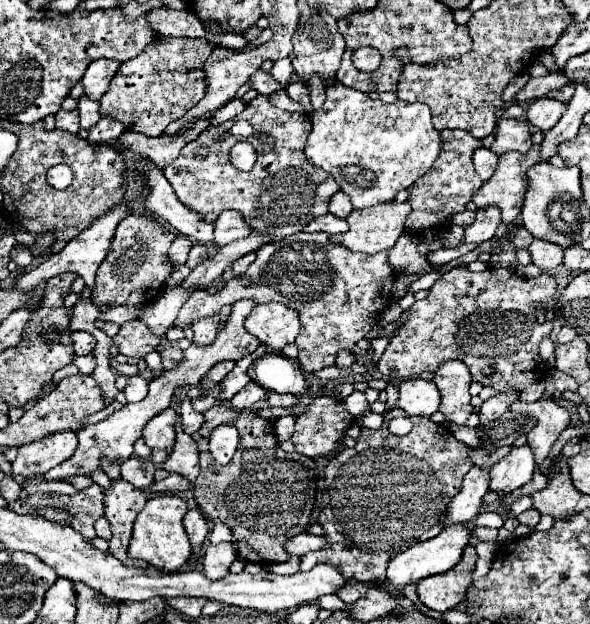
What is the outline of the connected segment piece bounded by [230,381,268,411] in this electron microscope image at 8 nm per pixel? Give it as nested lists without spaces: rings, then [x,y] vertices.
[[[250,381],[242,391],[238,391],[238,393],[230,399],[230,403],[232,403],[232,407],[234,407],[234,409],[242,411],[242,409],[252,407],[256,401],[264,399],[266,395],[268,395],[268,391],[266,391],[266,389],[262,389],[258,383]]]

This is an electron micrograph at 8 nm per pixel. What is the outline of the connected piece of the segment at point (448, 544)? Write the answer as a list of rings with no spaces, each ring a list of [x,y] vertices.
[[[450,525],[450,527],[444,527],[442,533],[434,539],[428,539],[428,541],[422,541],[422,543],[416,543],[412,545],[410,549],[398,553],[390,565],[388,565],[388,579],[386,579],[386,589],[392,589],[392,591],[400,591],[404,585],[408,583],[418,583],[420,579],[424,577],[430,577],[430,575],[440,575],[440,573],[446,573],[450,571],[460,559],[462,559],[462,551],[464,547],[468,545],[472,533],[466,525]]]

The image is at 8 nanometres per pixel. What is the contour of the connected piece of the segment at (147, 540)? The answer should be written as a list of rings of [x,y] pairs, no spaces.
[[[176,495],[152,497],[134,521],[128,555],[134,559],[142,559],[148,565],[162,569],[162,571],[170,571],[170,573],[178,571],[192,555],[192,545],[184,531],[184,525],[182,525],[182,517],[186,515],[186,511],[188,511],[188,505]]]

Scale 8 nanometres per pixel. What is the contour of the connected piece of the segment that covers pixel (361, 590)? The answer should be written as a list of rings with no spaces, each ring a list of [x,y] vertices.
[[[346,581],[346,585],[342,585],[342,589],[338,589],[338,597],[344,601],[344,603],[354,603],[356,599],[364,597],[366,595],[366,585],[364,583],[358,583],[358,581]]]

